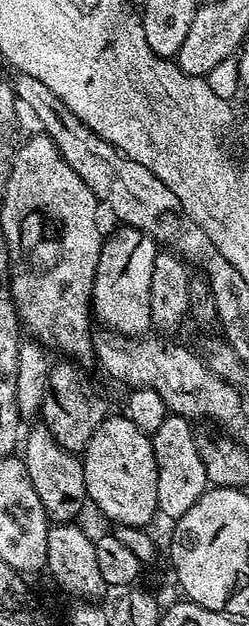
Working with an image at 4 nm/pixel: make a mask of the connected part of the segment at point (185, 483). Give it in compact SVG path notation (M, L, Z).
M168 413L165 424L150 435L153 456L157 464L157 504L158 513L170 520L177 520L201 500L209 488L205 464L201 464L201 452L197 452L195 432L192 423L179 414Z

